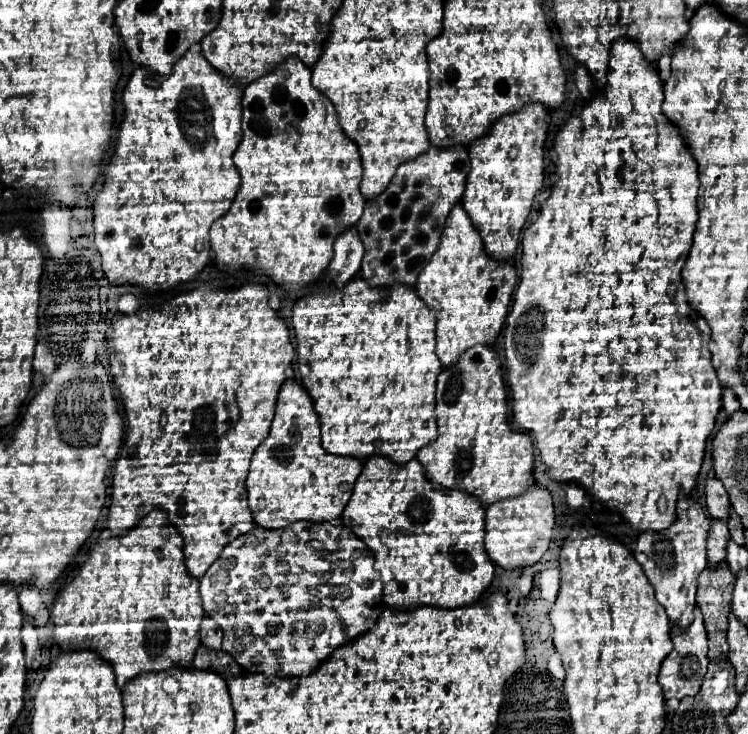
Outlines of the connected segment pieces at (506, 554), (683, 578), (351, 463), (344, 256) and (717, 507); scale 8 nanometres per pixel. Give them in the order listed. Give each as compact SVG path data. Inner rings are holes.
M532 482L524 494L518 498L506 498L490 504L486 508L486 552L490 558L510 570L518 566L530 566L542 558L542 554L548 550L552 540L552 528L554 528L554 506L552 496L546 488Z
M680 494L676 506L676 520L670 528L654 532L644 530L638 536L634 556L638 564L644 568L652 588L656 590L658 602L666 608L670 622L680 624L686 628L694 620L694 604L696 604L696 580L698 574L706 568L706 532L710 528L710 516L704 512L704 506L694 496Z
M290 378L278 392L270 434L256 448L246 478L248 504L254 522L268 530L288 526L296 520L332 522L348 504L360 470L362 462L356 458L338 458L322 448L320 420L314 412L312 398L302 384Z
M356 226L346 230L346 234L340 234L334 242L334 258L328 266L328 276L334 282L334 286L342 288L350 278L354 278L360 270L364 256L362 240L358 238Z
M710 476L706 480L706 488L704 490L706 490L706 506L708 506L710 516L726 520L730 502L728 502L728 494L726 494L726 488L722 486L722 482L718 478Z

